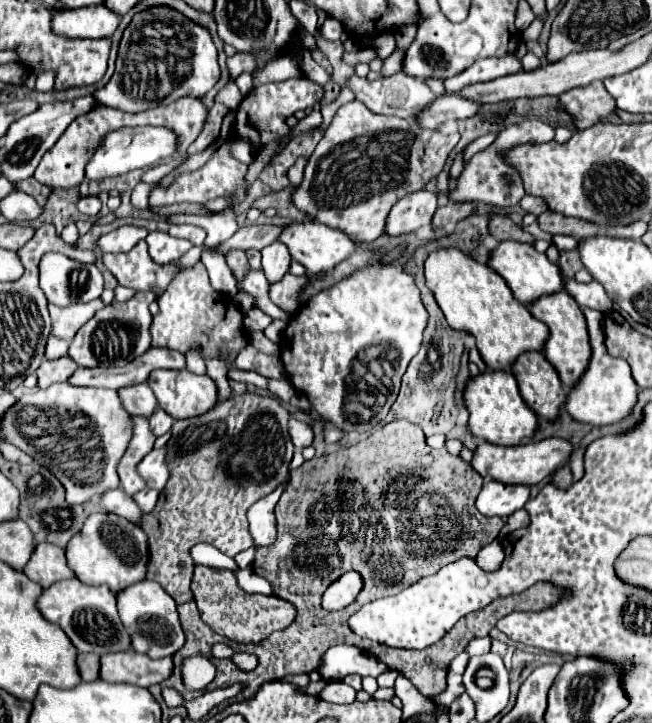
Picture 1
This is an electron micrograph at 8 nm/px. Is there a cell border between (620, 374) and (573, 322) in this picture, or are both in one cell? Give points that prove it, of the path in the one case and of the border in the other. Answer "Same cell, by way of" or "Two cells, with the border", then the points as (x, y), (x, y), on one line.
Two cells, with the border (568, 389), (574, 387), (578, 383), (578, 379), (582, 378), (582, 373), (586, 371), (592, 354), (586, 318), (582, 309)

